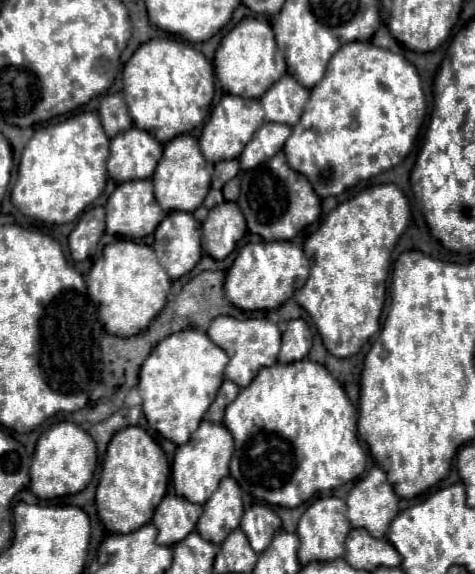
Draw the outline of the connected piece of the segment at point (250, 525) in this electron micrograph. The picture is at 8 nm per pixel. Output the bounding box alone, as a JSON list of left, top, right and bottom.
[241,504,281,552]

